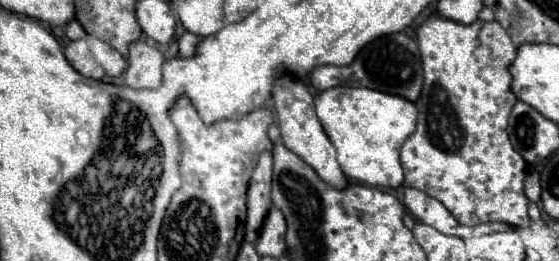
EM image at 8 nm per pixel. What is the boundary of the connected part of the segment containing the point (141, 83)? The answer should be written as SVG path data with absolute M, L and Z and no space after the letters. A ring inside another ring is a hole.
M134 41L128 49L126 85L132 89L156 89L162 83L162 53L146 41Z

